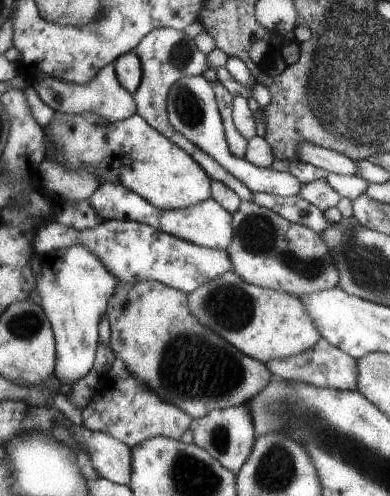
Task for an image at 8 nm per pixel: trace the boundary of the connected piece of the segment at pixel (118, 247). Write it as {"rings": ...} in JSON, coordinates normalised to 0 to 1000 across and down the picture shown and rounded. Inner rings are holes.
{"rings":[[[287,442],[233,462],[200,464],[144,444],[123,444],[97,466],[90,494],[110,518],[154,502],[215,494],[254,514],[308,569],[400,563],[474,591],[490,591],[559,554],[600,548],[585,506],[521,498],[349,446]]]}

